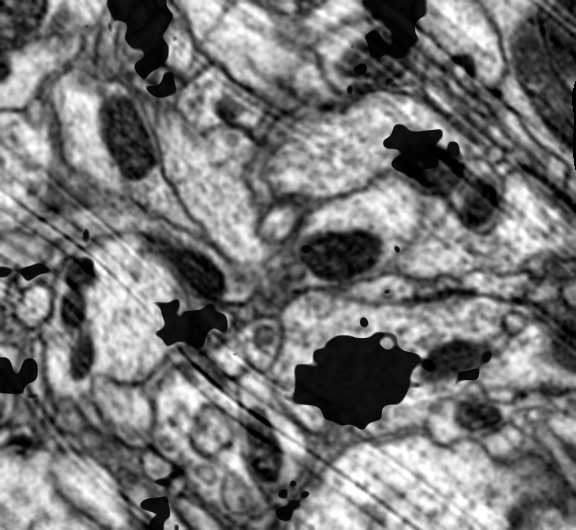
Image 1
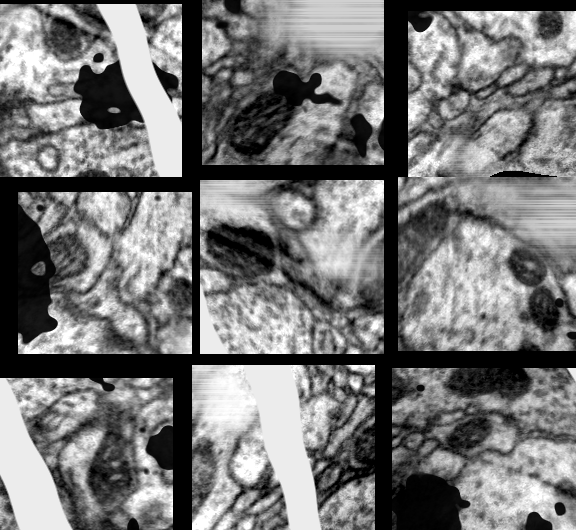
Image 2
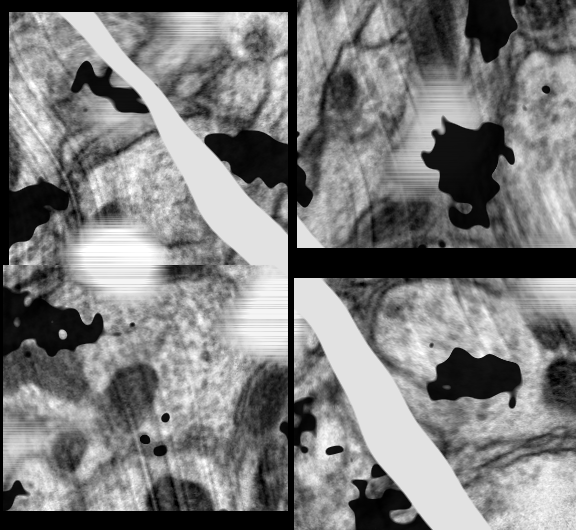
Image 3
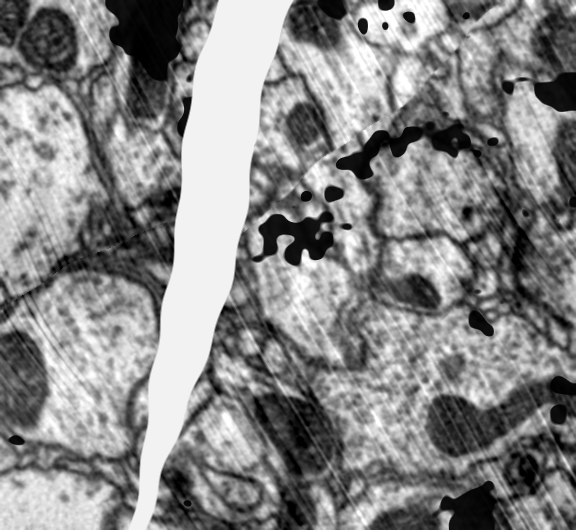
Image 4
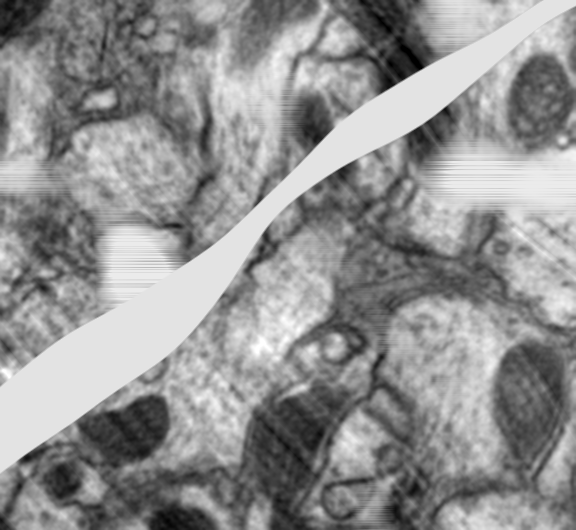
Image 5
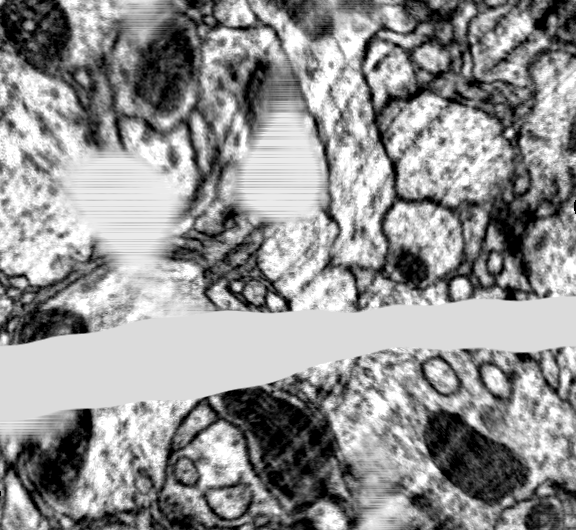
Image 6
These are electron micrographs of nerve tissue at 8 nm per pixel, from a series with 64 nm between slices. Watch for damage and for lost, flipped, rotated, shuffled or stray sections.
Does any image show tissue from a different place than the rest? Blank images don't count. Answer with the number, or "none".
none

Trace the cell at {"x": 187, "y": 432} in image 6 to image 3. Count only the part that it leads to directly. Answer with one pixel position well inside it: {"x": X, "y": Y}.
{"x": 437, "y": 415}

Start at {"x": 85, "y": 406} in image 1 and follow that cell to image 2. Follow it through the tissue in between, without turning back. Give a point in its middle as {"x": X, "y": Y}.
{"x": 509, "y": 77}

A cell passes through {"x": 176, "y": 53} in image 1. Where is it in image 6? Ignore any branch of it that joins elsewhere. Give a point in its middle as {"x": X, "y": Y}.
{"x": 233, "y": 10}

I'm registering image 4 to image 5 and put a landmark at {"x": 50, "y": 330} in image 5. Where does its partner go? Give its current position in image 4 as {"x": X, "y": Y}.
{"x": 528, "y": 380}

